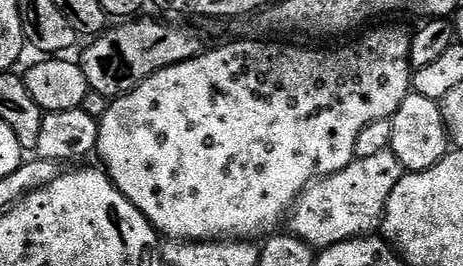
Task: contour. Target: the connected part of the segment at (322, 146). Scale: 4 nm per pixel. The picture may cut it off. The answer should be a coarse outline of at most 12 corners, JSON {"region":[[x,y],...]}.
{"region":[[411,38],[235,40],[99,118],[164,237],[270,233],[412,91]]}

